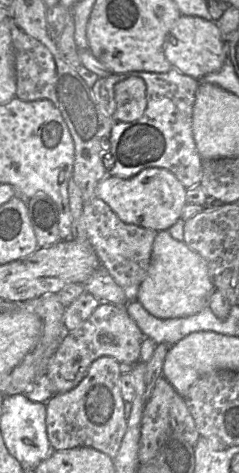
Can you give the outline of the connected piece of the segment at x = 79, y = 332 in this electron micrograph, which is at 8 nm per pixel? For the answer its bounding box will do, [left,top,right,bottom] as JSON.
[46,302,143,394]

